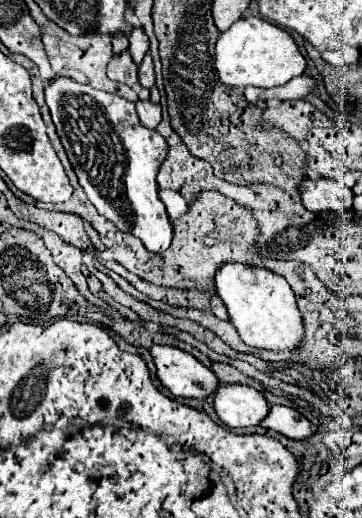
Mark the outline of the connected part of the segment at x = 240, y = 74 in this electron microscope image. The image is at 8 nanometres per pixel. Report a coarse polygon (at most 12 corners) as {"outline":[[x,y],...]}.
{"outline":[[236,21],[216,41],[230,87],[272,89],[306,59],[284,29]]}

